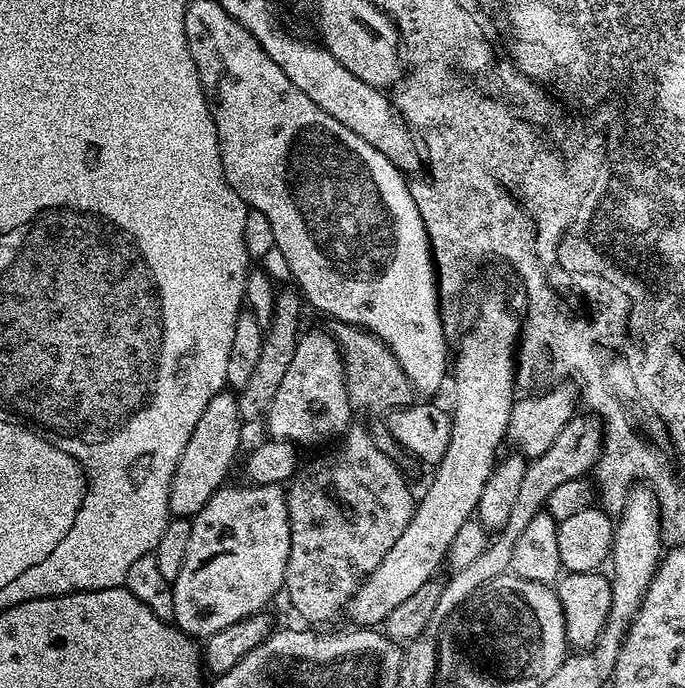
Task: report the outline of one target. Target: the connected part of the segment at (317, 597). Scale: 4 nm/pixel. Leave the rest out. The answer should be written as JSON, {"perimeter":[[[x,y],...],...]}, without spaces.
{"perimeter":[[[349,427],[348,431],[339,437],[337,448],[332,448],[329,452],[321,454],[317,460],[312,460],[304,469],[299,469],[298,475],[291,481],[292,490],[288,492],[288,520],[292,524],[292,545],[290,546],[290,558],[286,566],[286,574],[284,575],[283,591],[288,592],[288,600],[296,607],[296,612],[300,616],[305,616],[308,620],[328,620],[336,611],[343,609],[348,603],[348,599],[356,593],[357,584],[367,580],[369,574],[378,566],[378,562],[382,562],[382,558],[386,558],[386,554],[390,554],[390,550],[394,546],[394,542],[398,542],[398,538],[402,538],[402,532],[406,530],[408,523],[412,521],[412,515],[416,512],[418,503],[417,497],[412,497],[412,492],[408,489],[408,484],[404,481],[404,476],[400,473],[400,468],[376,445],[376,440],[364,428]]]}

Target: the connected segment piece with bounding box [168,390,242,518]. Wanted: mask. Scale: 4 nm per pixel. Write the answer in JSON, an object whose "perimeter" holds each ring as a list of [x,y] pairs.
{"perimeter":[[[221,390],[206,402],[206,410],[202,410],[202,418],[198,418],[198,426],[194,426],[194,434],[190,434],[190,442],[178,460],[174,470],[174,478],[170,486],[169,513],[176,518],[191,518],[202,510],[202,506],[216,493],[227,480],[228,467],[236,460],[236,451],[241,451],[240,401],[235,391]]]}

